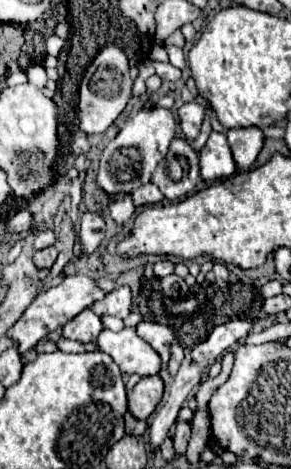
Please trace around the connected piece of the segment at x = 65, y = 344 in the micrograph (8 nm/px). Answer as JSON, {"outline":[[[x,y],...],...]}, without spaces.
{"outline":[[[60,337],[58,341],[56,341],[56,345],[58,345],[58,349],[60,351],[66,351],[66,353],[80,353],[80,351],[94,351],[96,349],[96,345],[92,345],[92,343],[78,343],[78,341],[70,341],[70,339],[64,339],[64,337]]]}

